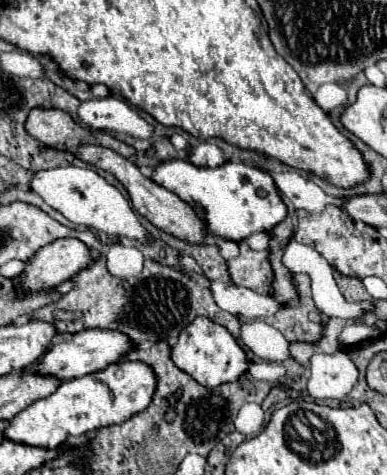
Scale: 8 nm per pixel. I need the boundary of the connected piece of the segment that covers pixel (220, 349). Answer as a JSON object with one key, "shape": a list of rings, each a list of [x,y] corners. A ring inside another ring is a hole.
{"shape":[[[196,317],[178,337],[178,343],[172,347],[172,361],[176,367],[186,371],[204,387],[218,387],[228,381],[240,379],[248,371],[248,359],[244,349],[236,343],[230,331],[218,323],[212,323],[208,317]]]}

